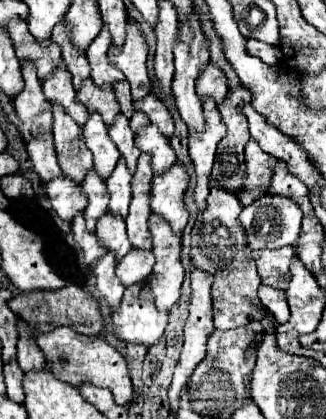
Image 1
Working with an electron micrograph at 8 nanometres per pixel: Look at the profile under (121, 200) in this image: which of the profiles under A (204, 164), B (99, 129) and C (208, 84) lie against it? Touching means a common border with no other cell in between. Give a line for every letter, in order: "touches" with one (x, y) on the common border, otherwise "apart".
A: apart
B: touches (114, 168)
C: apart

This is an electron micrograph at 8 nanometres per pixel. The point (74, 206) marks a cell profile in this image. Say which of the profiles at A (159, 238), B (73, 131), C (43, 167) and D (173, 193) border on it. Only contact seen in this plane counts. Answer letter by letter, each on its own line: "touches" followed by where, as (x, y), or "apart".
A: apart
B: touches (70, 178)
C: touches (52, 179)
D: apart

